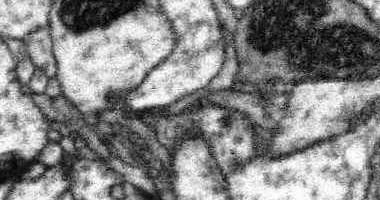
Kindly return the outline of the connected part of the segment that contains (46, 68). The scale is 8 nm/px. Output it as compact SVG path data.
M50 27L26 35L23 42L26 44L26 50L28 50L35 68L42 69L48 78L54 78L56 76L56 62L52 52Z

